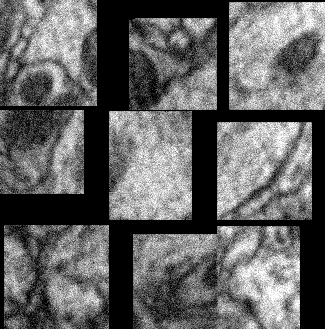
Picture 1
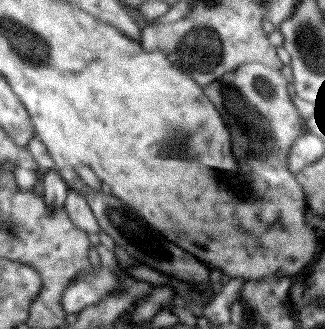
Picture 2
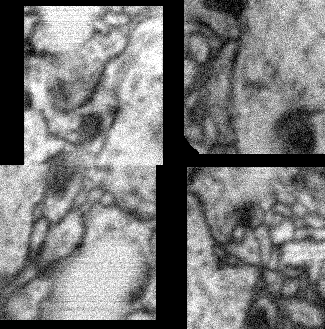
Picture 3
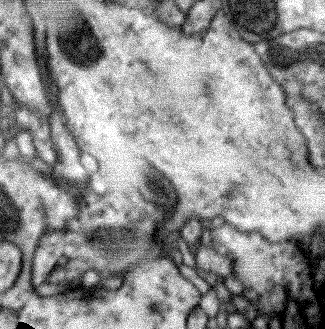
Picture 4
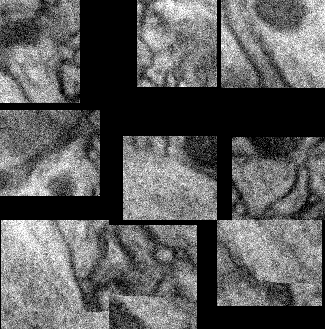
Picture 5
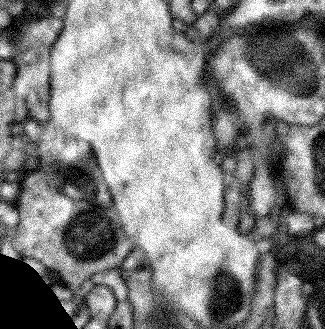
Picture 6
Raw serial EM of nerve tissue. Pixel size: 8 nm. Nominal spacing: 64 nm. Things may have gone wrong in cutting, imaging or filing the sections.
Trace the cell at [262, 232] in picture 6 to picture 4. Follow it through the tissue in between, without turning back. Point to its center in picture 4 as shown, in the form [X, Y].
[25, 144]

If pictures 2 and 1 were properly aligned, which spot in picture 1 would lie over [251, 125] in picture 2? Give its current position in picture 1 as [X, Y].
[38, 114]

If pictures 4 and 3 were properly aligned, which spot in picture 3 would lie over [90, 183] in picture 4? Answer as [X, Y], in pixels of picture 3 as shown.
[58, 216]

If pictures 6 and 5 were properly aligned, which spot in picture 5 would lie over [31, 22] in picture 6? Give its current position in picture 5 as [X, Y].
[100, 260]

